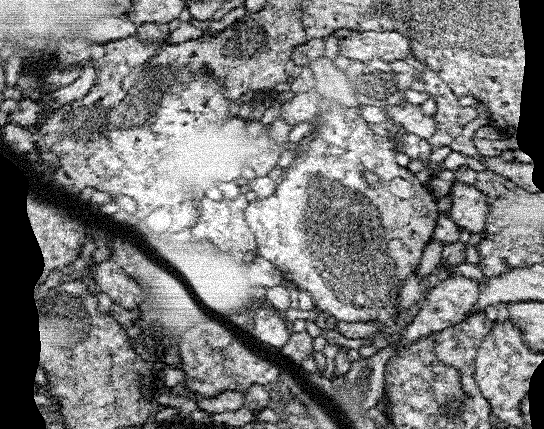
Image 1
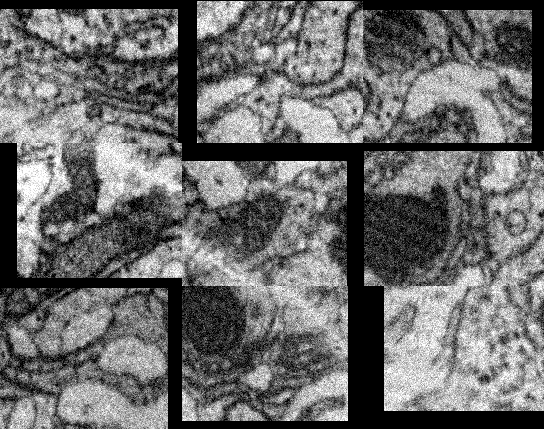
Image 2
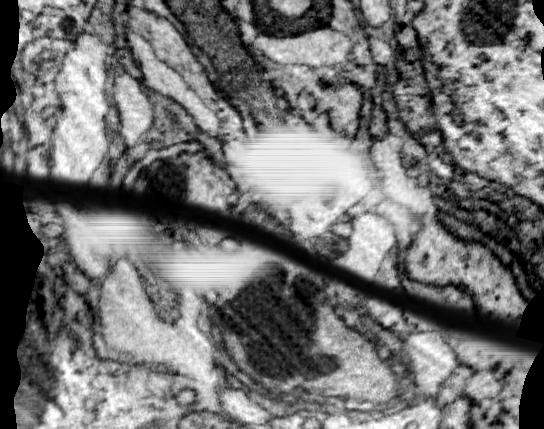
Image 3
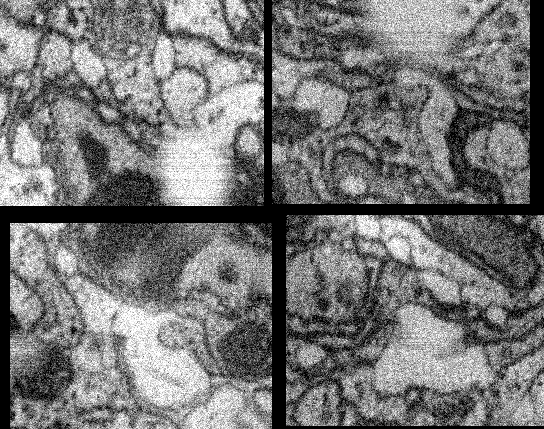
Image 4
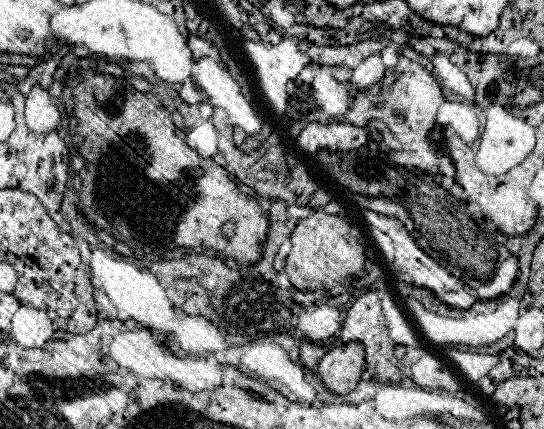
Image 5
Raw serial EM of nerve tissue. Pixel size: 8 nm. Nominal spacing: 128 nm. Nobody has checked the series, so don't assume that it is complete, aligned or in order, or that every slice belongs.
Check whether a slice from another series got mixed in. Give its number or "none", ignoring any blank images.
1

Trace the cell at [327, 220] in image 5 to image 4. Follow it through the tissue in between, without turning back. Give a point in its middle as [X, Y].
[316, 274]

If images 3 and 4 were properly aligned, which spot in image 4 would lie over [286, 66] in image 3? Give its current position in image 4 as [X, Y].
[426, 169]

